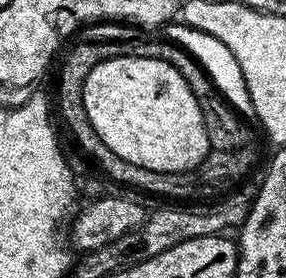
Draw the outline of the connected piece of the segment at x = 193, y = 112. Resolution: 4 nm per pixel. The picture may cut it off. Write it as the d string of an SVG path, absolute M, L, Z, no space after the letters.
M137 56L107 58L85 76L83 107L89 116L89 124L93 124L97 136L105 140L105 148L113 148L113 152L117 152L121 160L129 160L129 164L166 174L185 172L200 166L212 151L203 108L195 99L194 89L181 76L178 65L165 60Z

